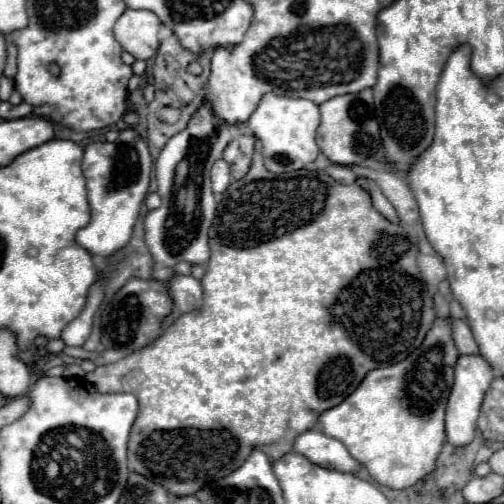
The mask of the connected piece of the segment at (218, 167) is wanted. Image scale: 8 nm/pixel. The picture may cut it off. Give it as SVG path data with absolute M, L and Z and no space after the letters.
M219 159L215 161L213 169L211 169L211 185L213 185L213 193L223 193L227 189L227 185L231 185L231 169L227 165L227 161Z

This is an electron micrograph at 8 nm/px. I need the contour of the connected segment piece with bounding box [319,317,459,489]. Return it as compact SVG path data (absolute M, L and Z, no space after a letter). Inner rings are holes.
M451 317L437 319L429 329L427 337L423 339L423 345L417 351L413 351L411 357L405 357L401 363L383 369L373 369L359 383L359 389L355 389L343 403L339 403L335 409L327 409L327 413L321 413L319 423L323 433L343 441L349 453L363 467L367 467L367 471L377 483L387 485L391 489L405 489L415 485L419 479L433 471L437 455L445 443L443 419L447 397L453 385L453 369L457 357L459 351L455 349L455 343L451 339Z

